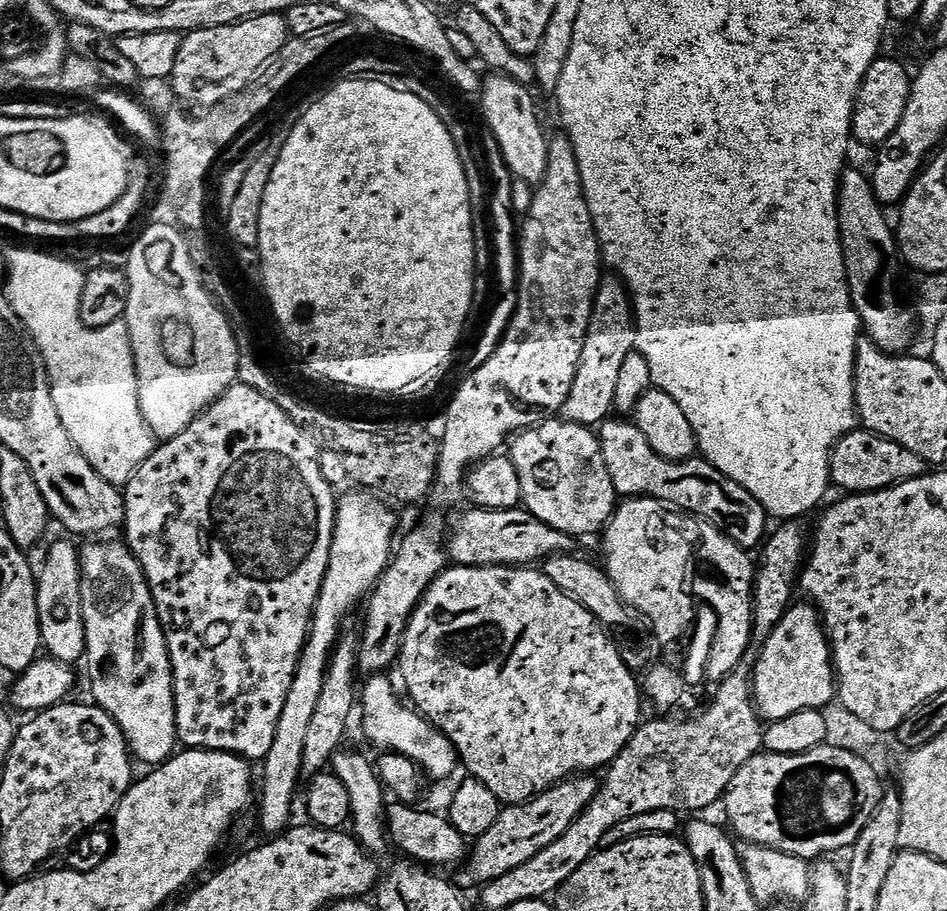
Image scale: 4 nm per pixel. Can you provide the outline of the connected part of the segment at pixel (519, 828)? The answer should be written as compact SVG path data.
M577 774L560 781L547 792L533 796L526 804L505 807L498 822L494 822L494 826L490 826L490 830L486 830L486 834L471 845L470 855L459 869L461 870L459 887L464 889L471 884L477 886L489 884L492 880L502 878L502 874L510 874L510 870L518 870L522 862L530 862L530 858L546 850L546 846L558 842L558 838L562 838L562 834L570 830L572 823L592 805L598 787L596 778L592 774Z

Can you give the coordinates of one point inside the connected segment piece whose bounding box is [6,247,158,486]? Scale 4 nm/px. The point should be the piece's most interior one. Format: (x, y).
(93, 374)

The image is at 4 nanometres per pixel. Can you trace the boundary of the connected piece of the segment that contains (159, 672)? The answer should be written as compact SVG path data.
M105 539L103 542L88 542L80 548L80 569L83 572L83 584L82 584L82 614L84 615L84 621L86 622L86 646L88 647L88 651L86 653L86 665L88 664L88 676L92 679L92 696L91 699L94 701L96 707L101 708L102 710L106 710L106 714L110 714L114 718L114 722L118 722L118 726L122 730L122 734L128 740L129 749L135 757L137 761L140 760L144 764L148 764L147 766L159 766L165 764L166 761L172 759L174 753L178 748L178 737L176 734L176 695L174 694L174 686L172 685L172 660L168 657L168 643L166 642L166 638L164 637L164 628L160 625L160 615L156 613L156 603L154 602L154 598L152 597L152 591L150 590L150 586L148 585L148 579L146 578L146 574L144 573L144 567L140 565L138 562L138 558L135 554L132 553L131 550L128 549L127 543L120 542L120 544L115 544L114 541Z

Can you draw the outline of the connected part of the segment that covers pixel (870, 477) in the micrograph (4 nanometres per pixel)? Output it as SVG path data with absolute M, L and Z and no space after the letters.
M857 430L846 434L832 448L830 458L831 483L841 488L844 494L862 492L881 492L883 488L892 488L907 480L925 475L926 465L918 454L898 446L898 442L887 440L885 436L876 436L867 430Z

